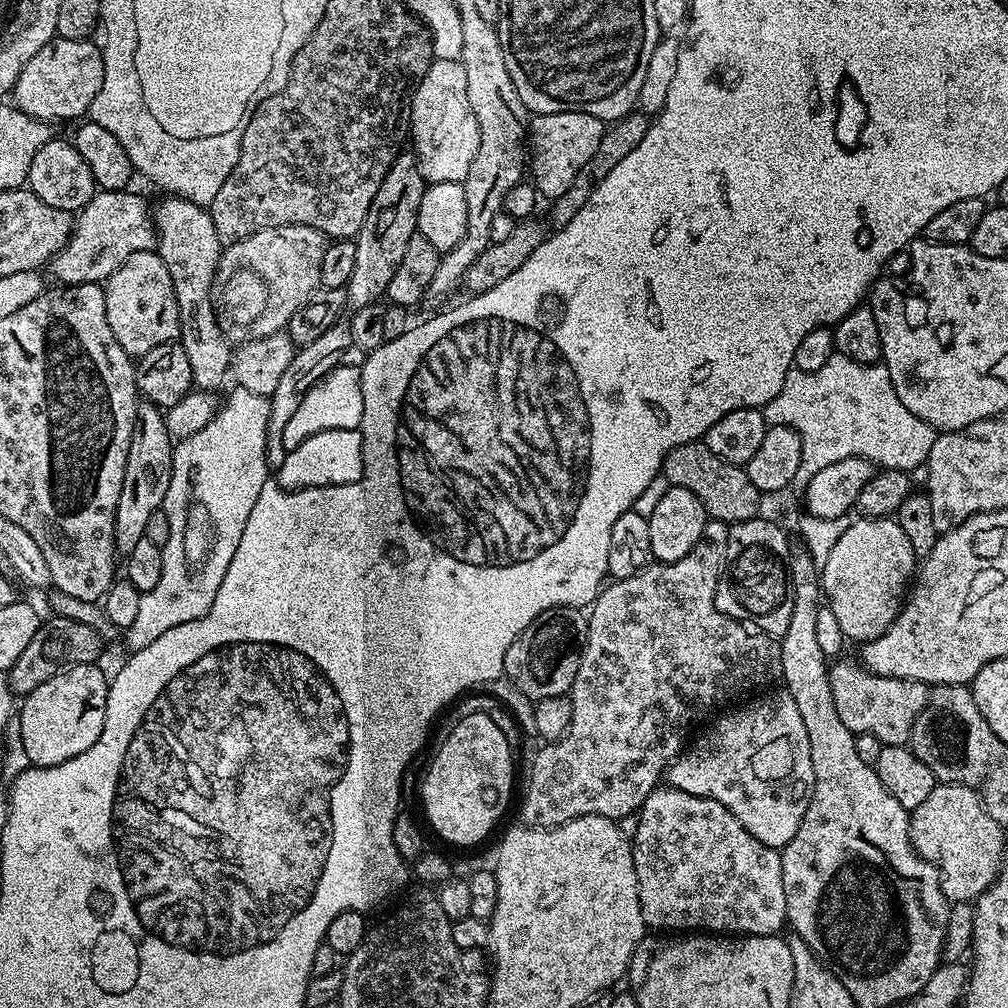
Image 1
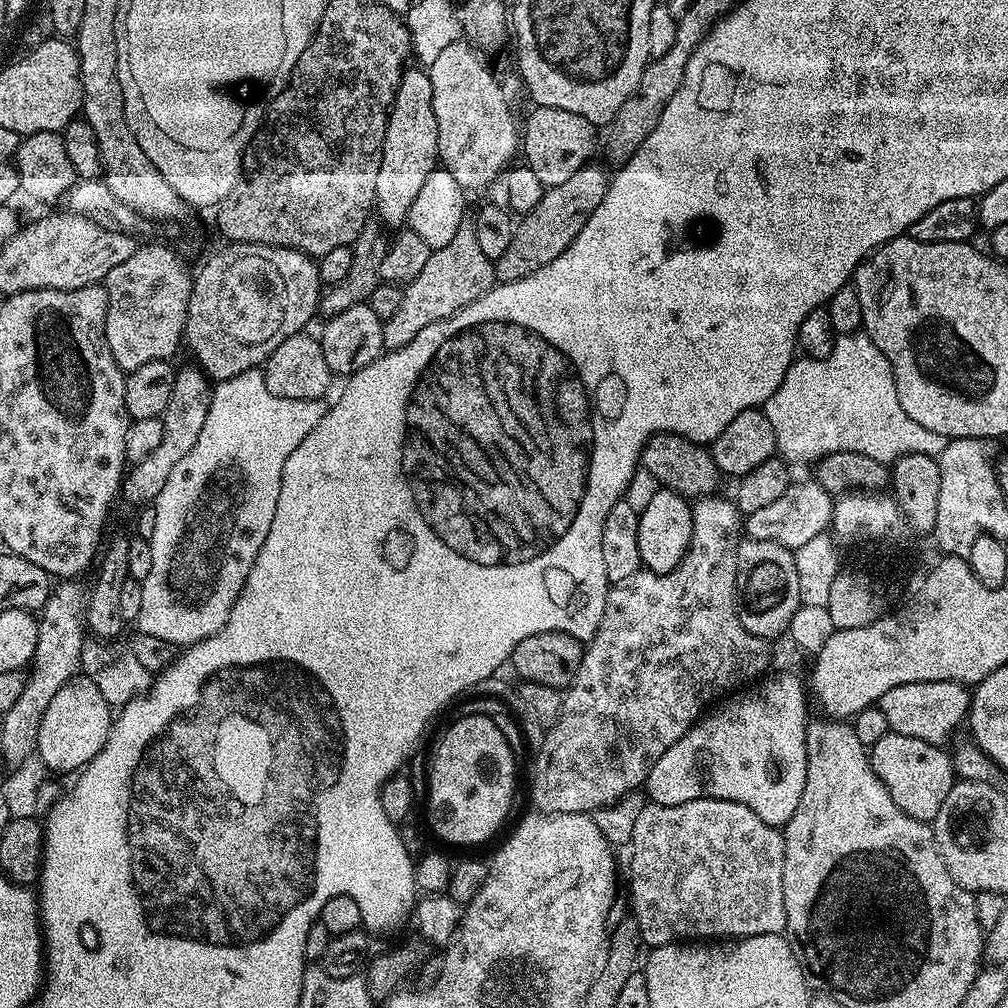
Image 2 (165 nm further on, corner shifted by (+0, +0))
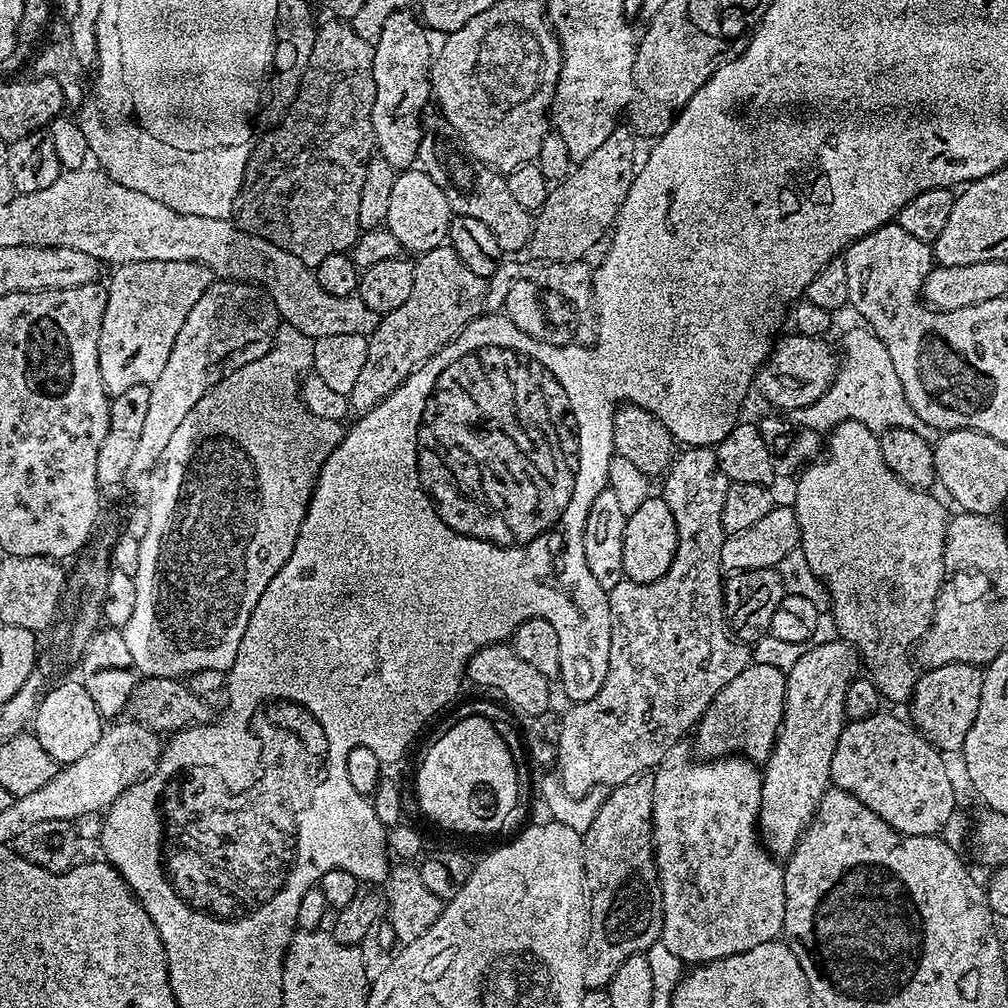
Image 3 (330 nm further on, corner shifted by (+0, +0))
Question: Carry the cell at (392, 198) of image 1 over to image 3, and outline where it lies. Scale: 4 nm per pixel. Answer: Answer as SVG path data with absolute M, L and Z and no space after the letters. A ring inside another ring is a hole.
M412 10L396 12L386 19L379 39L374 44L374 138L378 145L379 155L398 170L407 170L417 163L420 154L420 139L424 137L422 117L425 108L429 107L432 91L432 61L434 54L430 50L430 42L426 42L428 28L418 19Z

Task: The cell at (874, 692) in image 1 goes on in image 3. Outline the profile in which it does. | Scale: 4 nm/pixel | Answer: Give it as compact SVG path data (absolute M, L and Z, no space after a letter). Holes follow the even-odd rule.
M947 664L927 669L917 679L916 689L912 692L911 723L941 753L959 753L978 718L983 686L984 668L974 664Z

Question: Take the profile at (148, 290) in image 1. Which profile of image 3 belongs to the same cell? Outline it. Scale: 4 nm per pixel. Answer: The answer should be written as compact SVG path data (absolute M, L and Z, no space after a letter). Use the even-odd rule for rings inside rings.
M197 260L190 262L130 262L129 264L119 265L113 272L116 273L113 274L112 281L107 281L106 284L108 290L106 314L102 314L102 330L98 338L98 366L102 374L104 389L108 392L109 397L131 390L133 386L142 386L143 384L150 386L156 381L158 374L162 374L166 362L170 362L170 350L174 350L174 338L178 338L178 330L182 330L182 322L186 322L186 314L190 314L194 302L198 302L198 298L202 298L202 294L206 294L206 290L214 282L214 277L211 270L208 269L208 265L200 264Z

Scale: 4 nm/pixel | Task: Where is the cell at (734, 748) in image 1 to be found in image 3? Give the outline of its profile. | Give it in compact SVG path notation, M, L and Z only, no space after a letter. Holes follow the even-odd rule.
M750 662L742 674L722 686L718 694L714 694L714 702L704 711L703 718L694 729L694 752L697 757L706 760L715 760L721 756L741 755L745 760L753 762L767 761L776 745L776 734L780 730L780 723L784 720L784 699L786 698L787 675L783 671L770 665L760 665Z

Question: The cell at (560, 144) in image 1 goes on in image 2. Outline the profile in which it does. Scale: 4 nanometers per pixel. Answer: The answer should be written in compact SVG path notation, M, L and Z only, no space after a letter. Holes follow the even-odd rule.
M533 107L522 126L522 156L544 187L562 185L593 157L595 127L576 114L554 107Z

